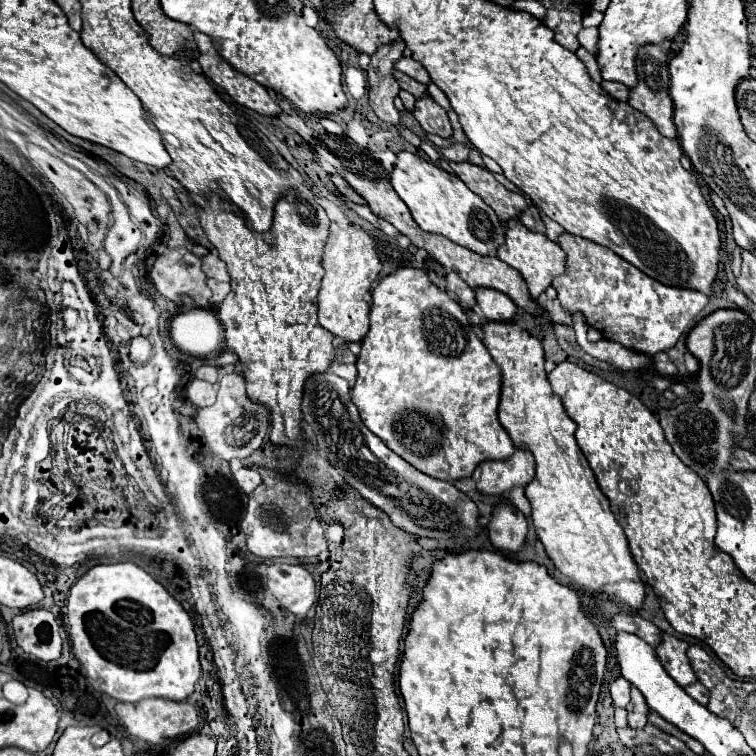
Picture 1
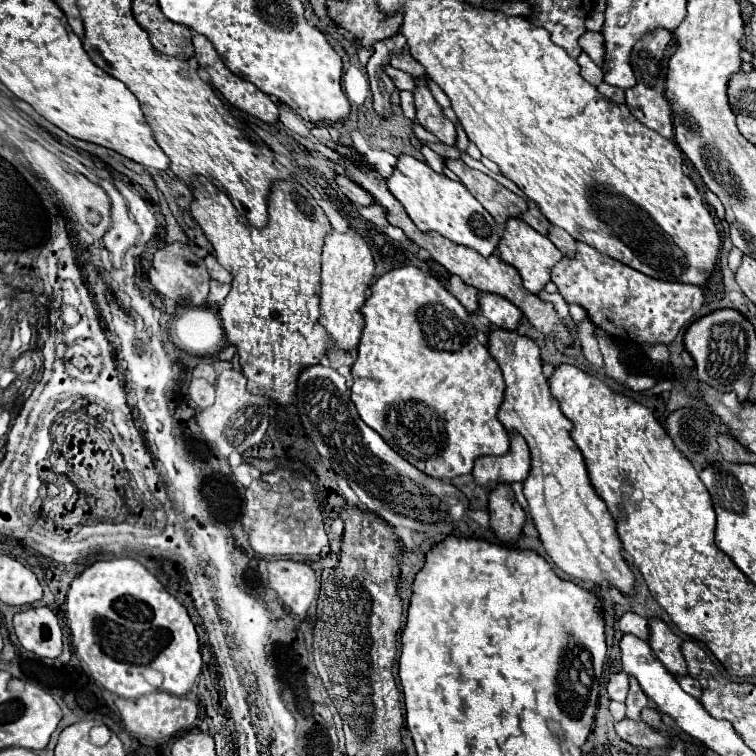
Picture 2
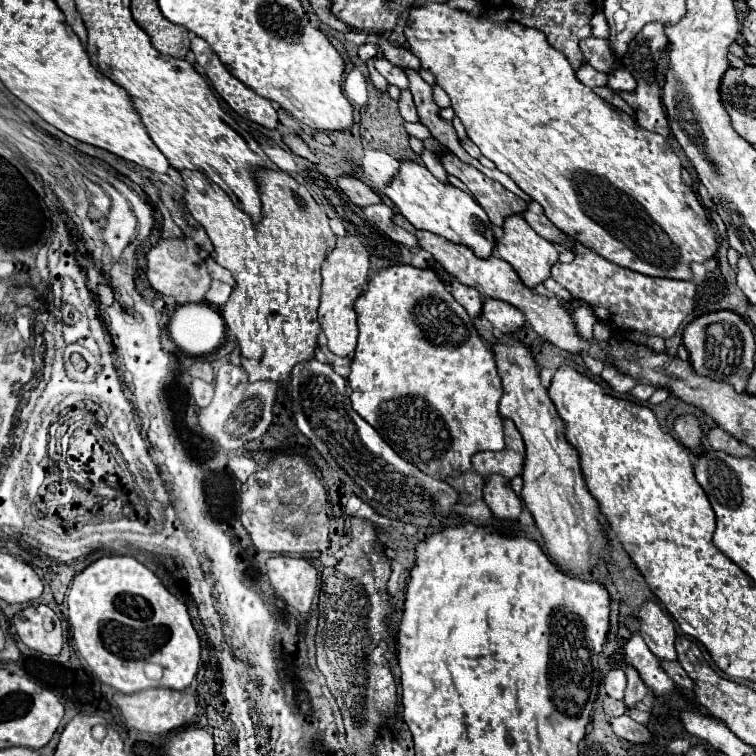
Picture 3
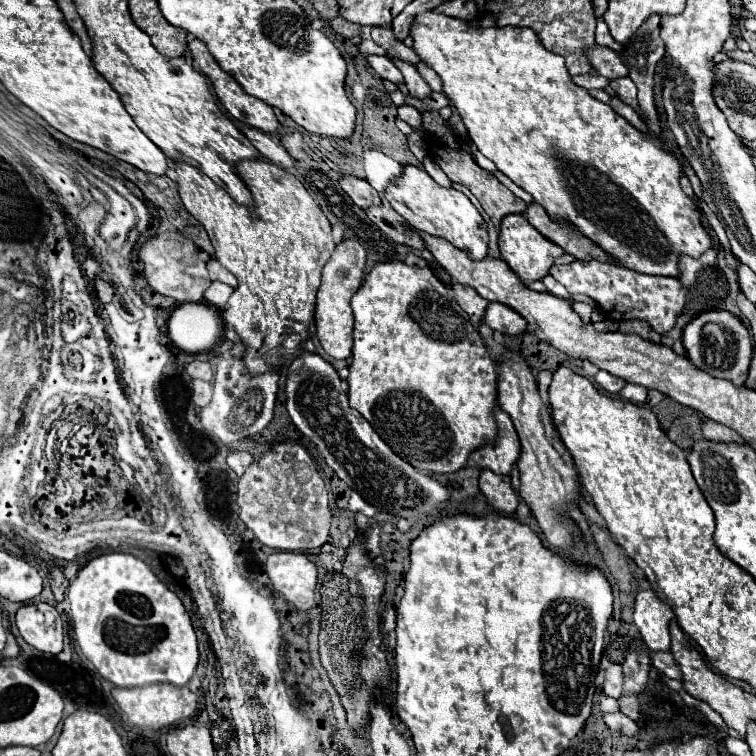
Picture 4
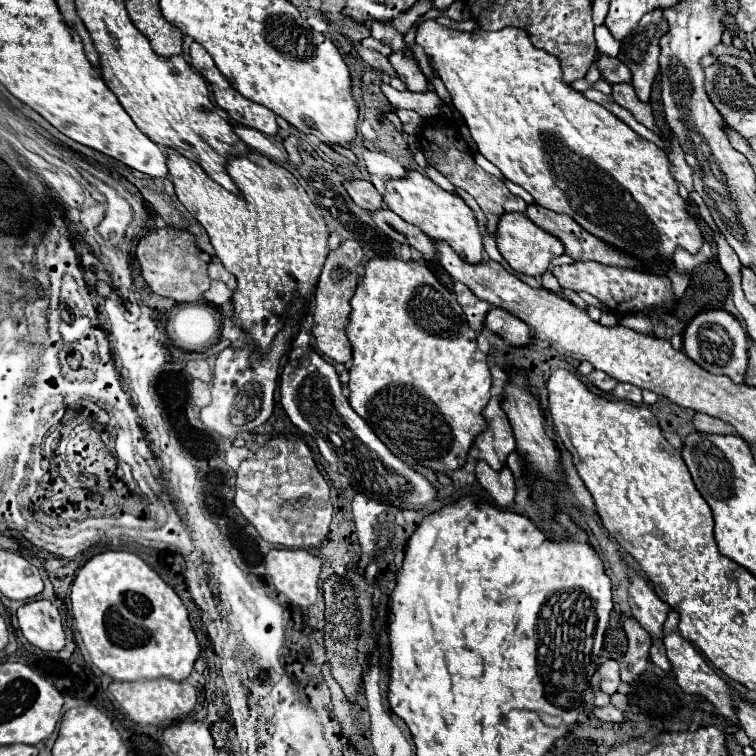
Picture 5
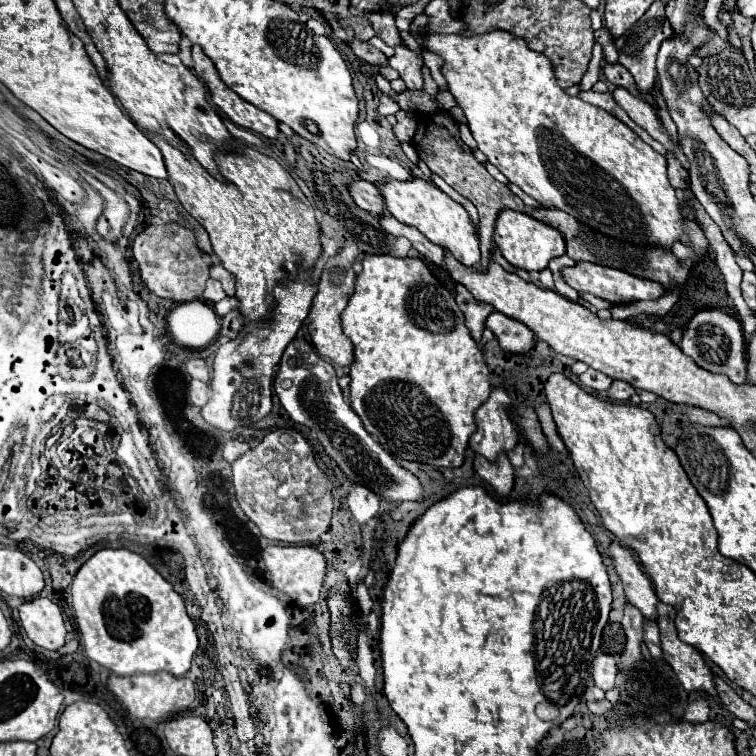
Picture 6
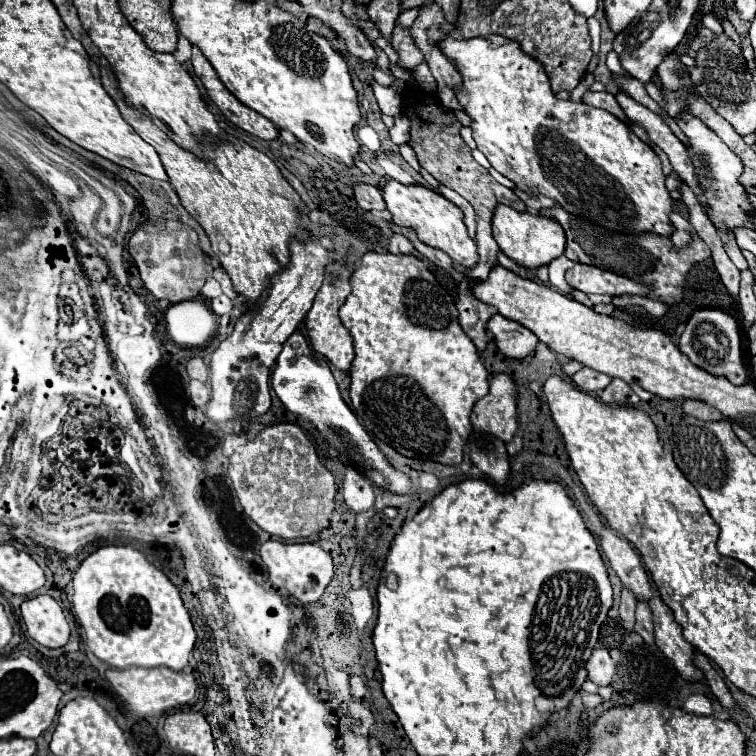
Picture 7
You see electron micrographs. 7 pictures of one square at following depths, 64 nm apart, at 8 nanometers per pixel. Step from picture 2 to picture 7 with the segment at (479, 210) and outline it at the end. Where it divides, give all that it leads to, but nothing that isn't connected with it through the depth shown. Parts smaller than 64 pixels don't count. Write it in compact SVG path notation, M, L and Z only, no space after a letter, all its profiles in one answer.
M390 180L382 188L382 196L384 196L388 212L392 214L394 224L414 228L418 238L424 244L444 250L456 264L460 264L468 270L478 264L478 246L468 236L462 210L456 204L452 204L450 200L446 200L440 192L436 192L432 188L426 188L422 184L410 184L408 186L408 184L400 184L396 180Z

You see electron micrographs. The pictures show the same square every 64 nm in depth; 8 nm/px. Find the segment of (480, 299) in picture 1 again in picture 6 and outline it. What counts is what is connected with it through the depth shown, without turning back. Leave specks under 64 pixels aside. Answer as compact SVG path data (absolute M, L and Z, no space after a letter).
M492 312L486 320L486 326L494 332L506 352L524 354L534 348L534 332L526 324L512 320L502 312Z

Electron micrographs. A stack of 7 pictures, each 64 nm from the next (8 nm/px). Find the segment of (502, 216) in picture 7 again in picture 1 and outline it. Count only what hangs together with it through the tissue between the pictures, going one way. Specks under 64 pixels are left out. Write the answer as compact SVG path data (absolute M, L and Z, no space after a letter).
M510 220L508 222L508 230L506 230L506 242L498 248L498 258L506 264L510 264L512 268L516 268L526 284L528 284L528 290L530 290L530 296L532 298L538 298L550 284L556 276L564 274L564 252L558 248L556 242L548 240L544 234L536 234L536 232L530 232L524 224L520 224L518 220Z

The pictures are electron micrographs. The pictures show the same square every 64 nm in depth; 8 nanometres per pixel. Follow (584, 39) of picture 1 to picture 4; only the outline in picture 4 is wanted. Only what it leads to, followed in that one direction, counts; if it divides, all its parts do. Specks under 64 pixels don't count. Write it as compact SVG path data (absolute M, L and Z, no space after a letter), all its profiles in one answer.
M594 44L594 46L586 48L584 54L588 56L592 68L594 68L598 74L606 76L608 80L620 78L620 76L626 76L626 74L628 74L628 70L626 70L626 66L622 64L620 56L618 56L614 50L610 50L608 46Z

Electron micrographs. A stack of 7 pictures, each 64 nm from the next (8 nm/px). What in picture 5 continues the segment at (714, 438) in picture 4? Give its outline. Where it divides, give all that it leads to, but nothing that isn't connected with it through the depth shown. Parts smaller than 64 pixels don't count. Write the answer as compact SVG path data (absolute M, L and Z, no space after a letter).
M696 414L694 416L694 426L696 430L700 432L706 432L706 434L734 434L736 436L736 430L730 426L730 424L724 424L722 420L718 418L712 418L708 414Z

